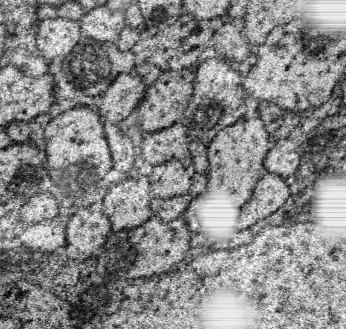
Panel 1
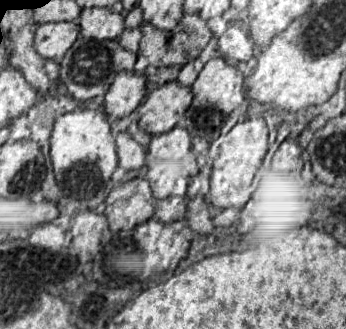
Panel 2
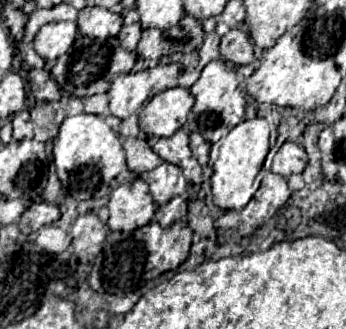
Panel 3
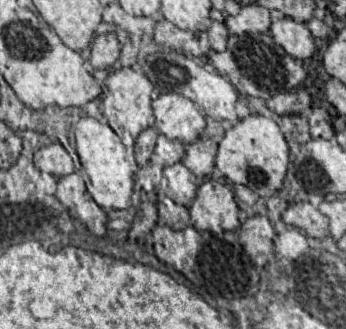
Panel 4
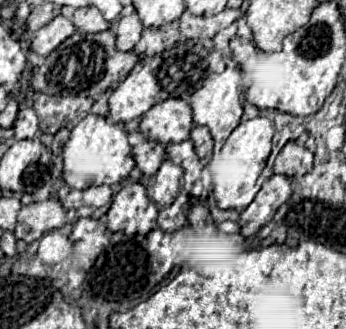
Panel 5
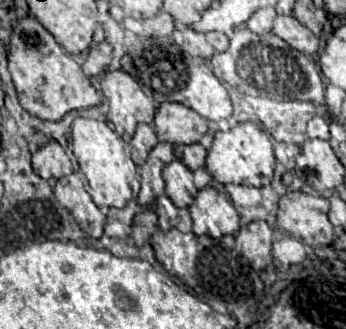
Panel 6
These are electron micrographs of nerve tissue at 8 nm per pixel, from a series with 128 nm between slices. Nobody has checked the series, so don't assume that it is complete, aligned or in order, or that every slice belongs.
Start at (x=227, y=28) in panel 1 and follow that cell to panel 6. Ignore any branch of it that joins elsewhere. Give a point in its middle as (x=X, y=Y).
(x=100, y=57)

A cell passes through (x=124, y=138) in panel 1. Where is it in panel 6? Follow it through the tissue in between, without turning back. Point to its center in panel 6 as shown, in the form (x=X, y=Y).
(x=194, y=156)

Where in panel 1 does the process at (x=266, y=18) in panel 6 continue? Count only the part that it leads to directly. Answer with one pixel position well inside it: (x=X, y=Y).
(x=103, y=25)

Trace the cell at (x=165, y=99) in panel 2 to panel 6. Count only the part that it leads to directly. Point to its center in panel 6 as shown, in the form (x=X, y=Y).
(x=176, y=124)

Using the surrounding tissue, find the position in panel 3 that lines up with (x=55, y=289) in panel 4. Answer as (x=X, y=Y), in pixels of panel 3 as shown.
(x=290, y=289)

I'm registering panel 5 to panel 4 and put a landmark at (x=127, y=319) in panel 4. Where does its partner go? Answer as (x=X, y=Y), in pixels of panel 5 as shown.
(x=218, y=319)

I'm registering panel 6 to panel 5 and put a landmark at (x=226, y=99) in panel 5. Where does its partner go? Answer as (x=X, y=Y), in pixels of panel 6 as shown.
(x=119, y=99)

